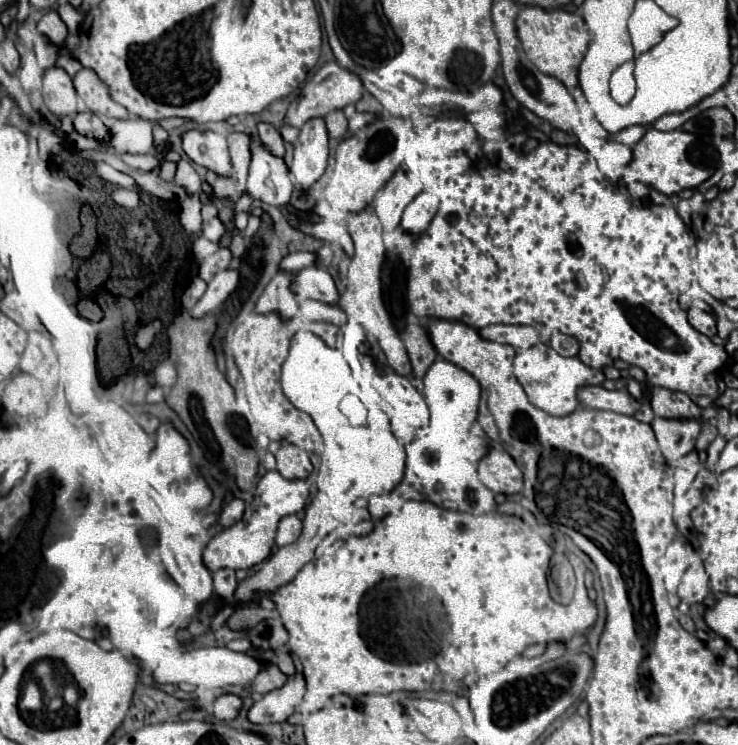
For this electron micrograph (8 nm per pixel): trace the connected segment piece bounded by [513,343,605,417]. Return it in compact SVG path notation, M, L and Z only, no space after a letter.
M535 345L531 349L523 349L517 353L515 357L515 367L513 367L513 373L515 377L519 379L519 383L523 385L529 401L543 409L545 413L549 415L569 415L571 411L577 409L577 397L575 397L575 391L579 387L585 387L585 385L601 385L605 381L605 375L603 371L599 369L591 369L587 365L583 365L579 361L579 357L563 357L559 355L557 351L553 351L551 347L543 345Z

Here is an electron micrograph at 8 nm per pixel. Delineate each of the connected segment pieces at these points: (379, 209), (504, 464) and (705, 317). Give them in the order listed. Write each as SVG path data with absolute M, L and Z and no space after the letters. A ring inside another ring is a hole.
M399 169L391 177L391 181L387 181L387 185L383 187L383 191L373 201L375 213L379 215L385 233L391 233L391 231L401 229L403 209L415 199L415 195L419 191L421 191L419 185L411 183L403 169Z
M491 447L489 453L479 463L479 479L493 493L513 495L523 489L523 473L515 465L513 457L497 447Z
M695 307L689 309L687 315L689 315L689 323L691 323L699 333L703 333L703 335L707 335L707 337L715 337L715 335L717 335L717 325L715 325L715 317L713 317L713 315L709 315L709 313L701 311L701 309L695 309Z

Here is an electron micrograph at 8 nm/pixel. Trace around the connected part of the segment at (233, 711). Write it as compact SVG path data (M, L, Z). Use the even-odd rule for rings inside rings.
M223 693L215 699L213 715L221 721L231 721L237 717L239 709L241 709L241 697L237 697L233 693Z

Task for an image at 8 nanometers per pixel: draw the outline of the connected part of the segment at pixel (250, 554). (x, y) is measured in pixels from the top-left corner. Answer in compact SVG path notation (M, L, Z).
M267 471L261 477L261 481L257 483L253 501L247 505L243 519L231 527L223 529L221 533L217 533L205 547L205 551L203 551L205 567L209 571L217 571L223 567L251 569L251 567L263 563L271 555L271 549L275 545L275 531L277 531L279 519L285 515L299 513L305 507L307 499L309 499L307 481L301 481L301 479L289 481L289 479L281 477L277 471Z

